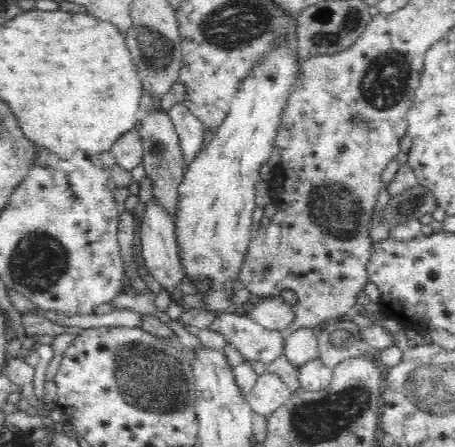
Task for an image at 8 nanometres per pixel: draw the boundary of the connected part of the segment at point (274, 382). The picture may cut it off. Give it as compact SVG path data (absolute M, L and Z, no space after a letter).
M267 371L258 376L255 388L245 397L253 412L269 418L291 395L292 391L281 380L281 376Z

